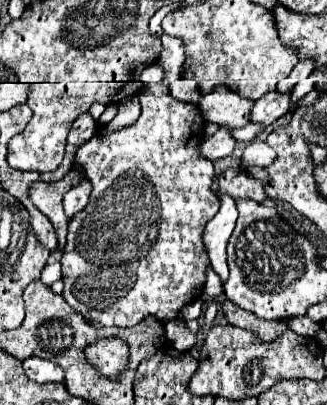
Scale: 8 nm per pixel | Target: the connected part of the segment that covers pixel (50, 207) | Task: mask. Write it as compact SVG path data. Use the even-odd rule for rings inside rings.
M73 168L71 172L67 172L61 180L57 182L33 182L29 186L29 196L33 200L33 204L51 220L51 224L55 226L57 238L61 242L59 248L65 246L65 236L67 236L67 216L63 212L61 200L63 194L73 188L75 184L81 184L83 180L87 180L85 170L83 168Z

